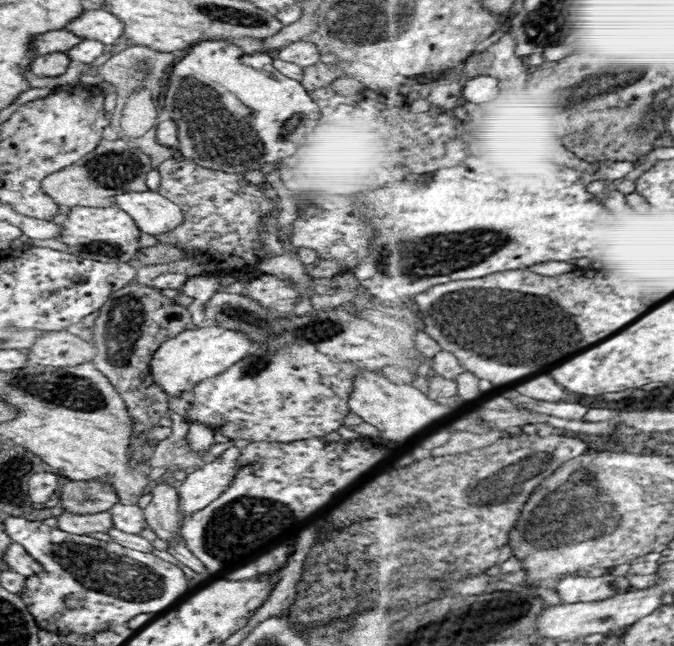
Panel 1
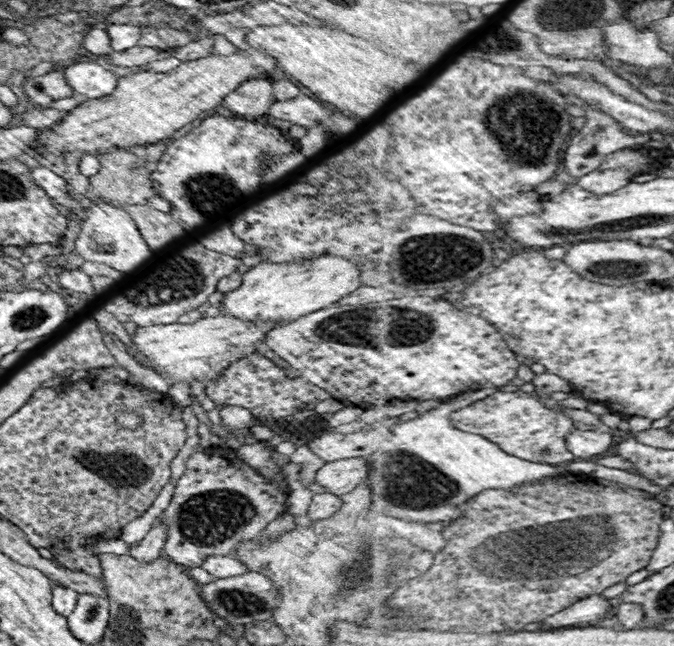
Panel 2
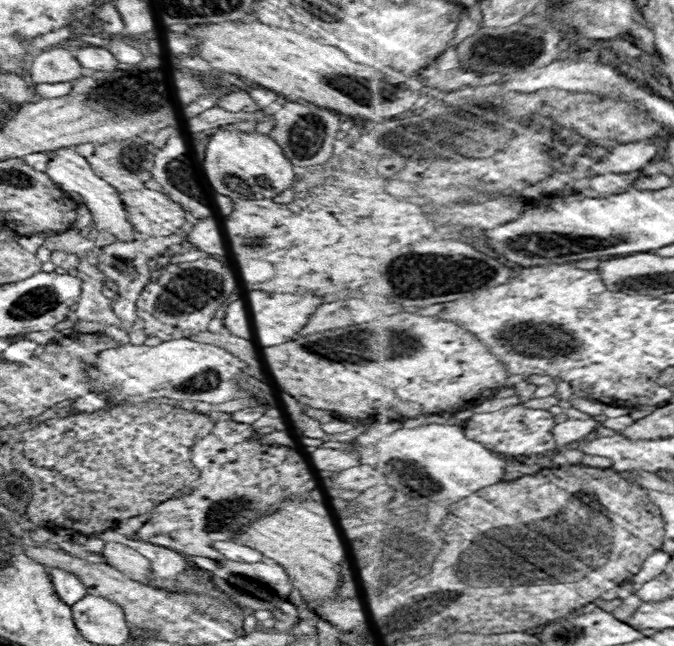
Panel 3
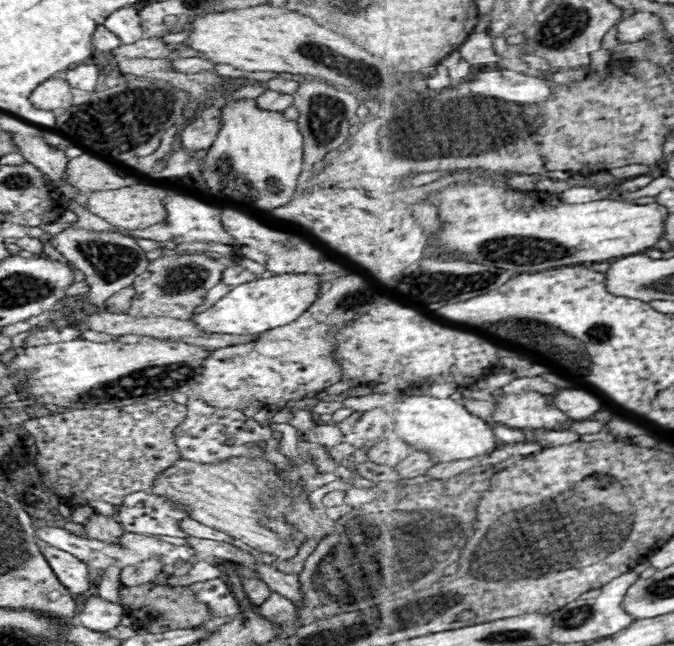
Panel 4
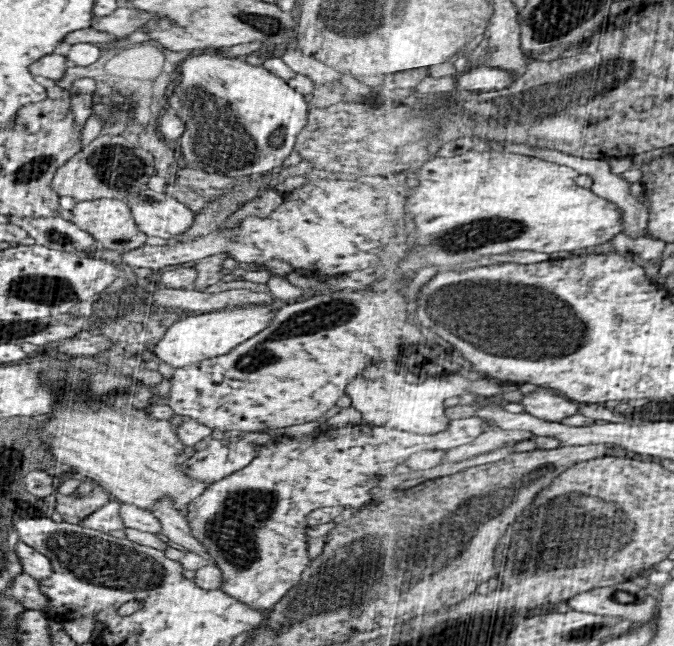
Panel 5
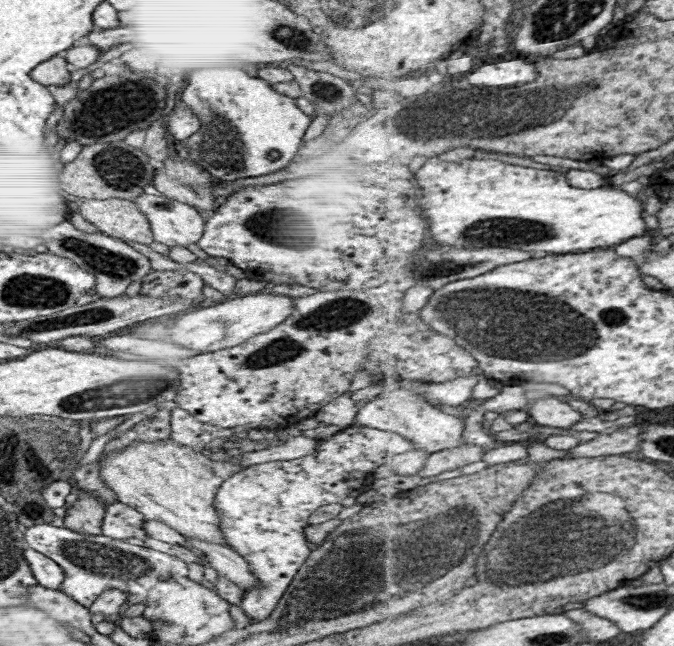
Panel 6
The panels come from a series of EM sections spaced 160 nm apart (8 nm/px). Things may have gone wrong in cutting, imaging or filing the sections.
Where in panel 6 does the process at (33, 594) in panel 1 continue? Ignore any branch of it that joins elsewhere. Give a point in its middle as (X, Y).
(182, 613)

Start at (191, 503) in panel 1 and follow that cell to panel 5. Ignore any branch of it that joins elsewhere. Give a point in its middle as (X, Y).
(218, 460)

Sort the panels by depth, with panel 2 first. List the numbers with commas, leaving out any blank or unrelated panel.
2, 3, 4, 6, 5, 1

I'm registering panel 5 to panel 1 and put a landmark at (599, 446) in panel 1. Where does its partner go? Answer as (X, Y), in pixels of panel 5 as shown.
(603, 453)

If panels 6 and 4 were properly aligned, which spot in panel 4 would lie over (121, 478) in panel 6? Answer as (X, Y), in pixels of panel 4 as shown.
(124, 469)

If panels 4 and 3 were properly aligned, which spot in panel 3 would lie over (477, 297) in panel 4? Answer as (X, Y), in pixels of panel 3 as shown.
(484, 289)

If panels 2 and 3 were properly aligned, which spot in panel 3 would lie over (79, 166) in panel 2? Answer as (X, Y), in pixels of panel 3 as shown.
(84, 152)

